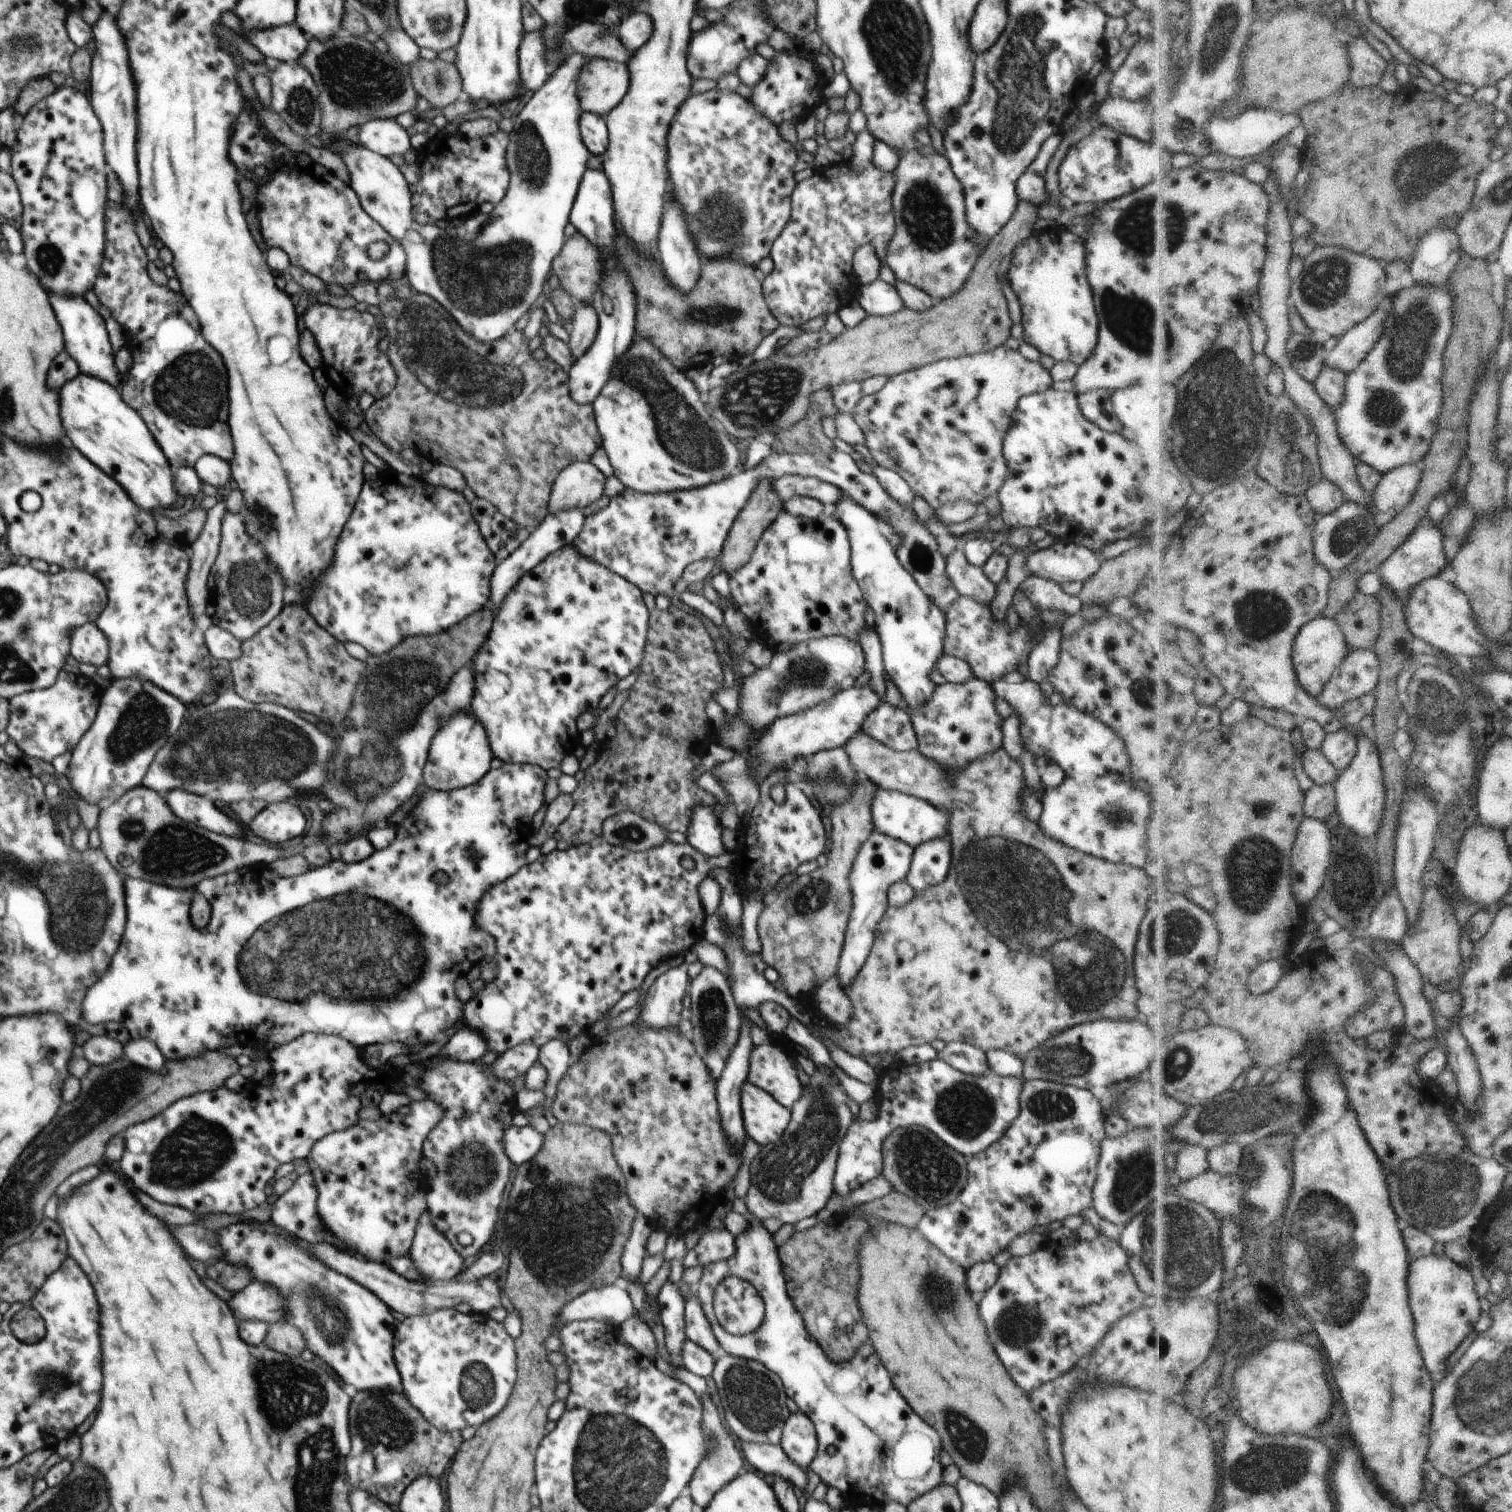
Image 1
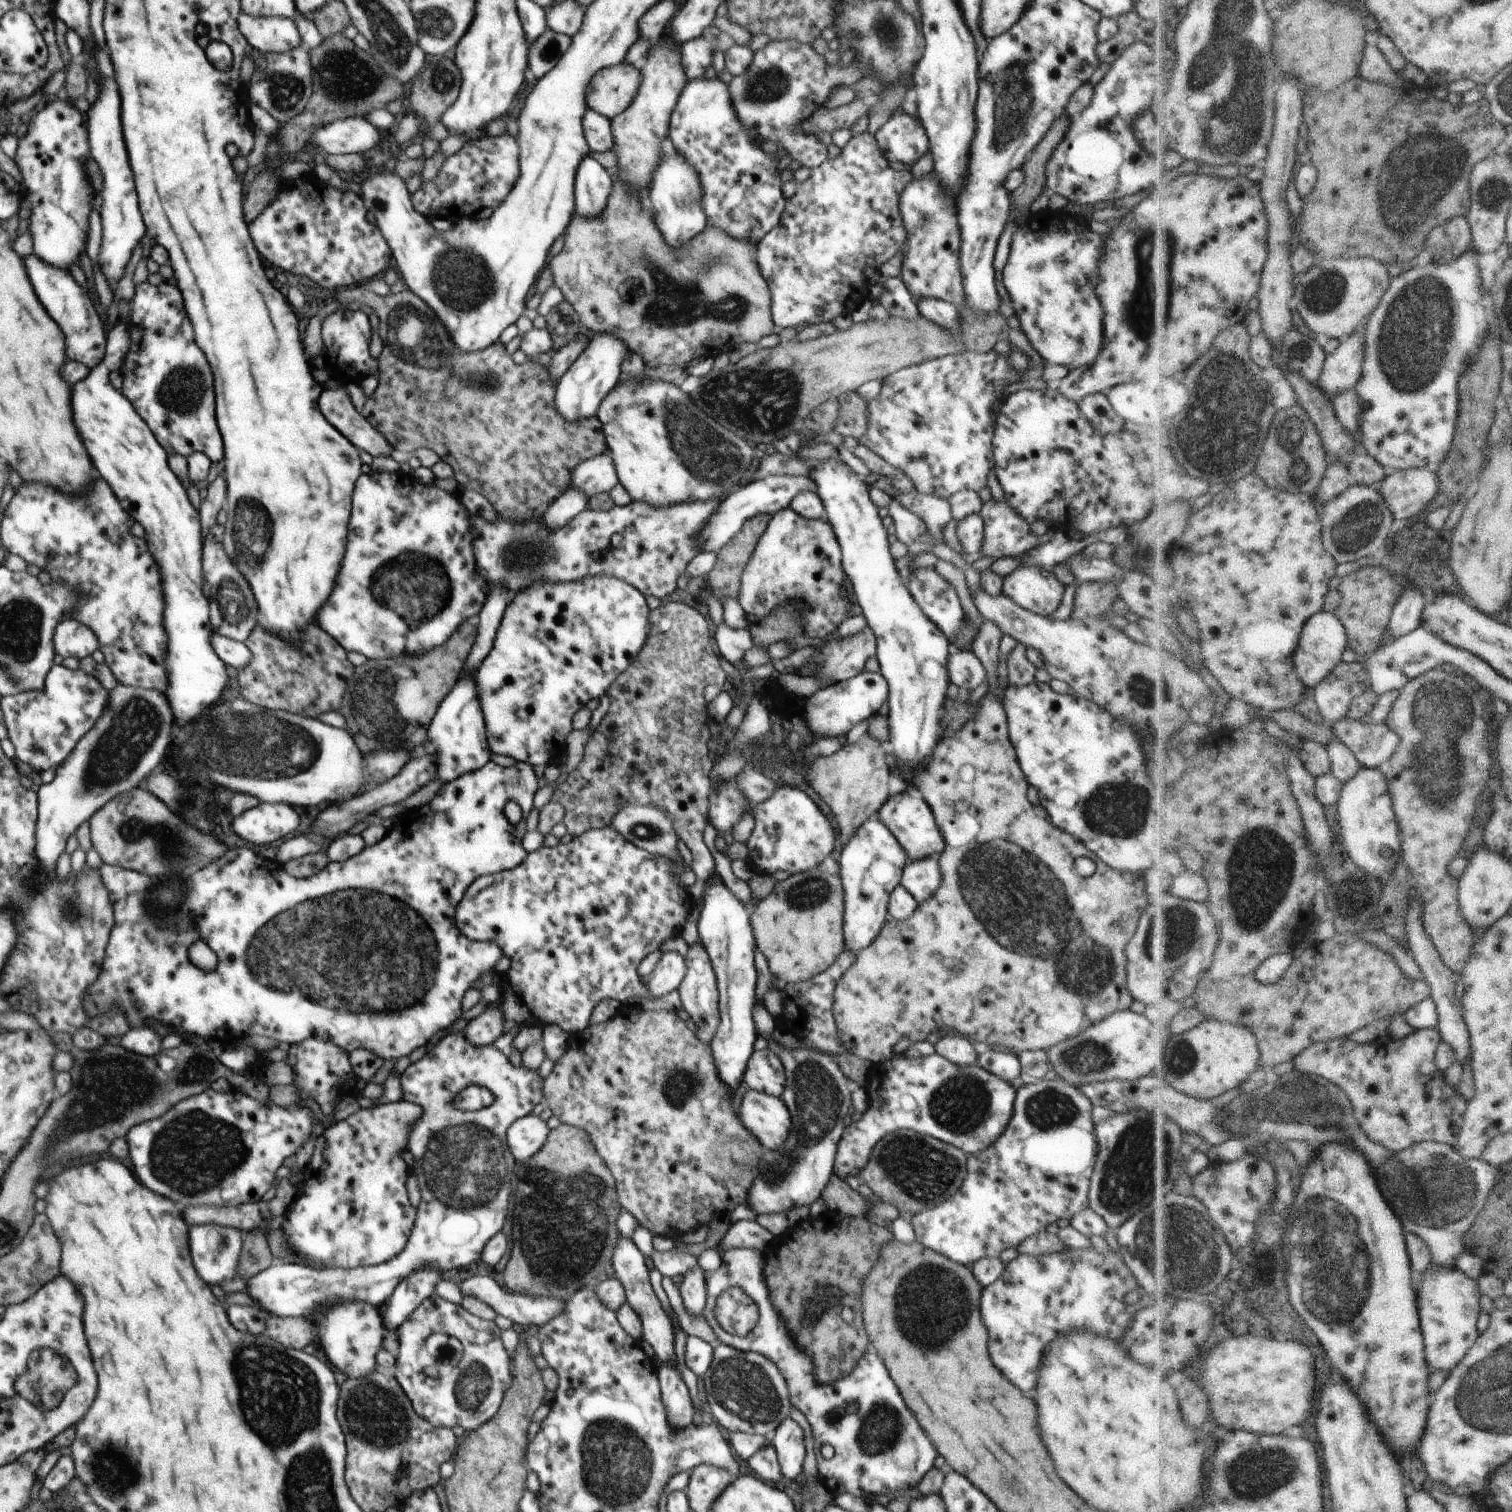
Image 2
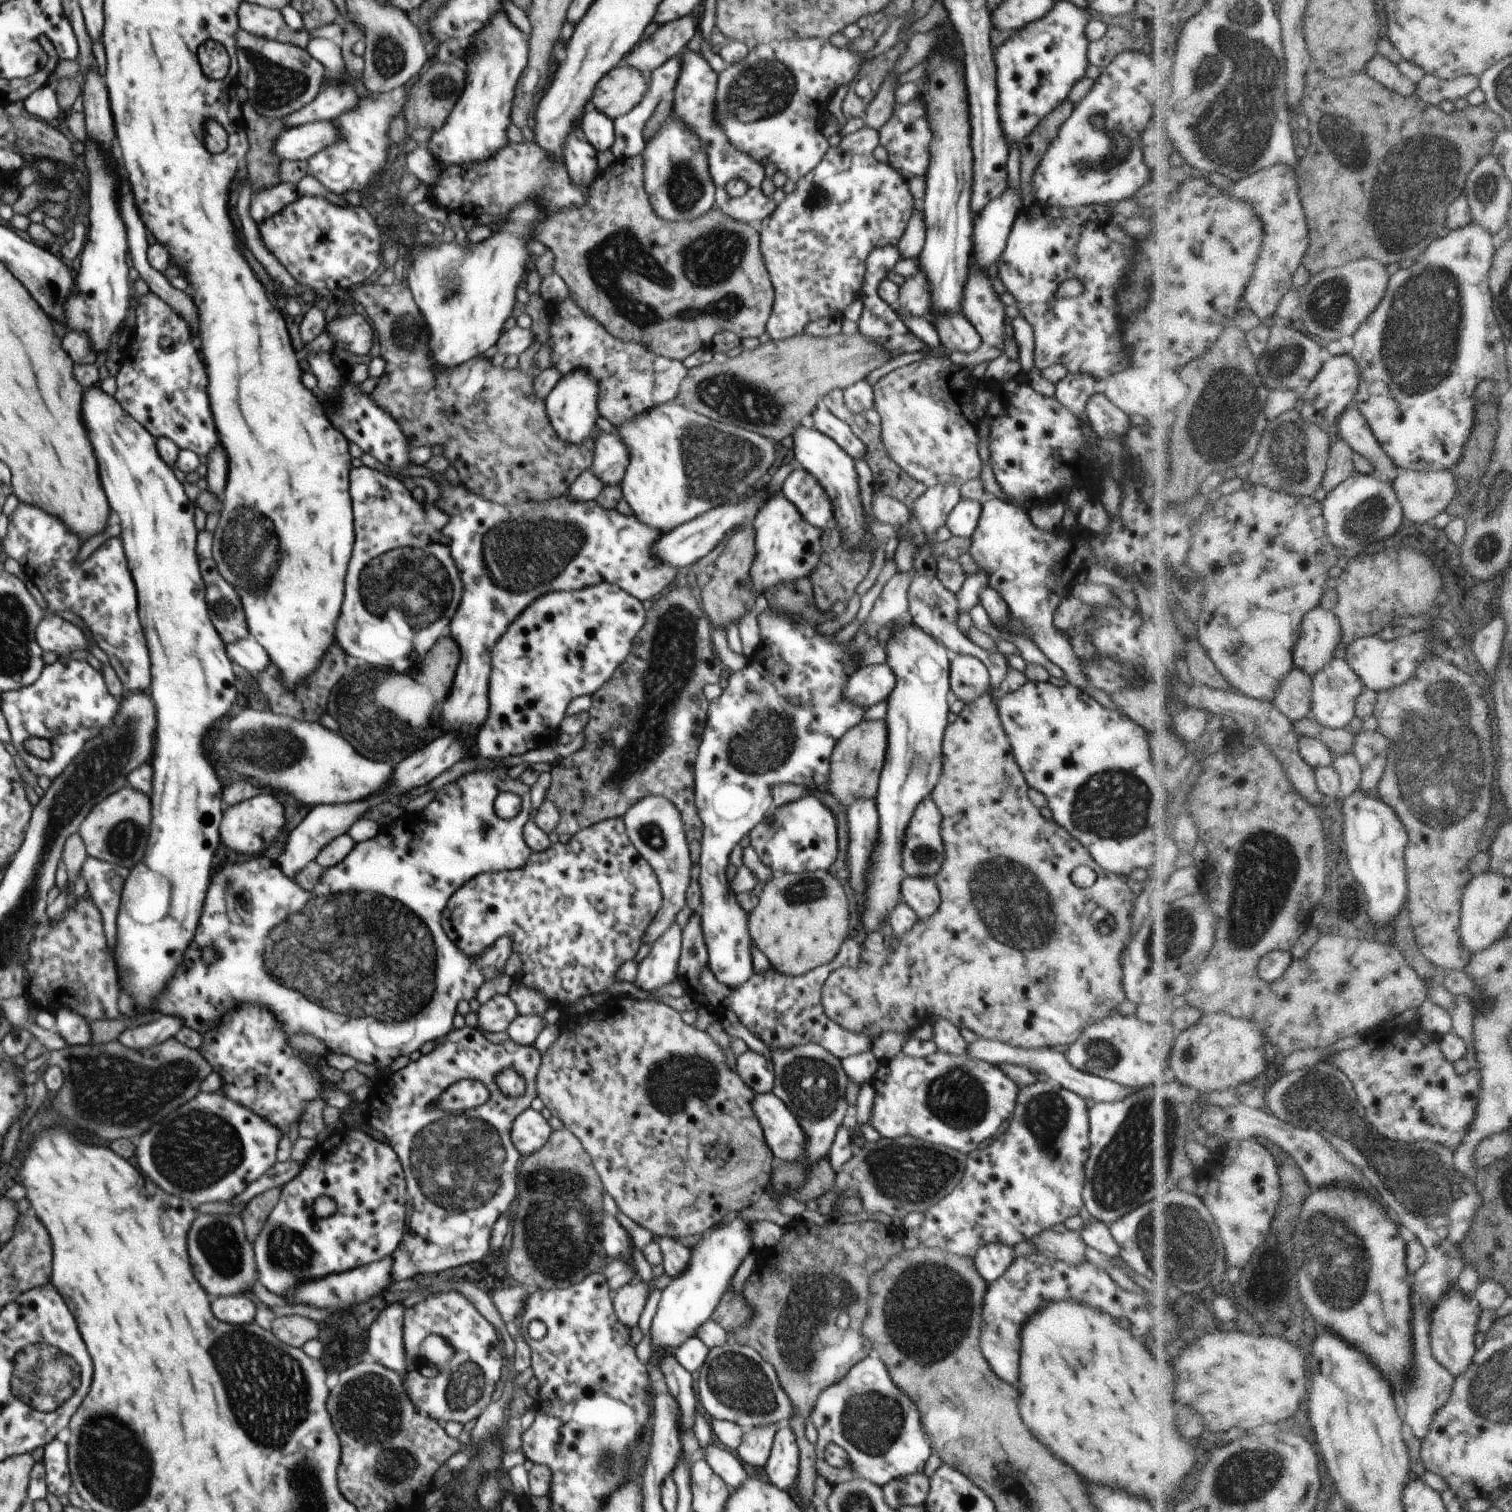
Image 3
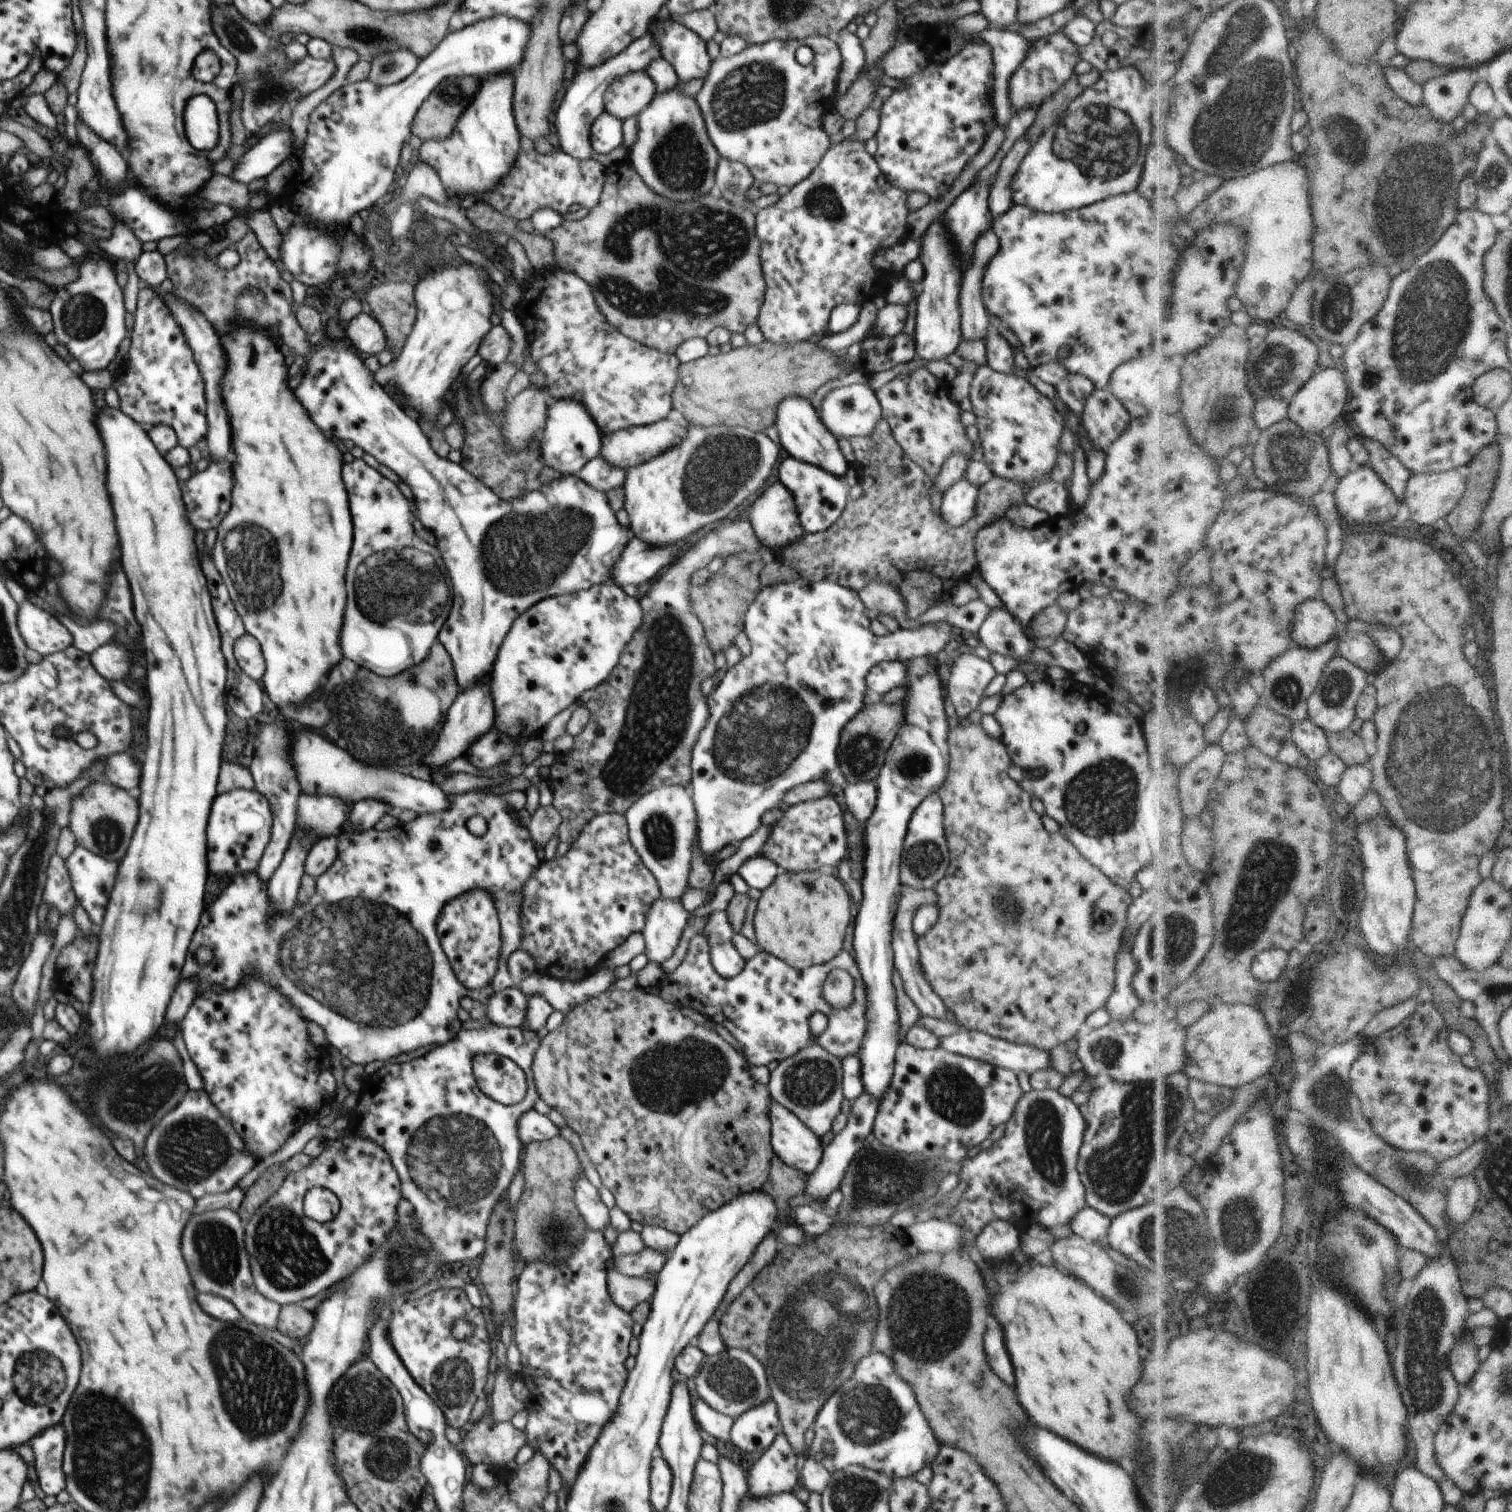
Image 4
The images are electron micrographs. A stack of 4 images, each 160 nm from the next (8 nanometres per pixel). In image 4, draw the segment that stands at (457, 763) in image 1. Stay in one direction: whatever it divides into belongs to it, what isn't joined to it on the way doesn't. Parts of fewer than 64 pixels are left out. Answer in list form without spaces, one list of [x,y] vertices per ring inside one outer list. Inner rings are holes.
[[[338,337],[334,341],[326,338],[323,341],[322,350],[317,350],[309,358],[308,372],[300,384],[300,388],[294,392],[298,396],[298,400],[304,404],[304,408],[308,408],[310,412],[310,418],[318,424],[320,428],[330,437],[339,438],[343,440],[352,440],[355,446],[359,446],[365,453],[371,454],[380,462],[394,470],[400,478],[403,479],[403,483],[411,488],[413,499],[417,506],[417,512],[420,512],[422,516],[422,524],[426,524],[426,528],[432,528],[432,532],[436,534],[438,538],[438,548],[442,552],[442,558],[446,562],[446,568],[450,572],[450,578],[452,578],[452,590],[454,590],[454,606],[450,609],[450,616],[448,620],[442,626],[437,639],[444,645],[444,648],[448,651],[448,654],[453,660],[453,669],[455,670],[455,677],[457,684],[460,688],[460,692],[473,687],[475,683],[483,680],[490,674],[493,669],[494,661],[496,660],[500,645],[504,640],[504,637],[508,634],[514,619],[517,619],[523,612],[526,612],[530,607],[533,607],[537,602],[542,599],[555,597],[556,595],[569,595],[578,591],[588,590],[594,586],[598,586],[602,583],[608,583],[613,577],[611,568],[621,559],[622,551],[629,543],[629,540],[634,537],[634,534],[630,532],[629,527],[622,526],[616,518],[615,512],[607,501],[606,495],[603,492],[598,491],[595,488],[590,488],[580,477],[576,475],[564,474],[561,479],[552,481],[550,484],[542,486],[538,491],[532,491],[522,494],[520,497],[516,497],[512,500],[501,500],[494,492],[492,492],[485,484],[482,484],[473,474],[470,474],[465,468],[462,468],[461,464],[455,464],[449,461],[447,458],[443,459],[438,456],[429,438],[426,437],[420,429],[419,423],[413,419],[409,414],[404,412],[402,406],[400,406],[380,385],[374,378],[373,373],[368,370],[364,364],[364,357],[360,356],[352,345],[347,342],[345,337]]]

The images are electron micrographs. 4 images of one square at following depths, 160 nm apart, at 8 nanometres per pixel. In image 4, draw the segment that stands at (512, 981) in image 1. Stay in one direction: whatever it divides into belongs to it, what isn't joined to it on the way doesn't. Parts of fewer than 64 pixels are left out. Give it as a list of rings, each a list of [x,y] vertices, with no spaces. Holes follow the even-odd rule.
[[[602,813],[594,815],[585,827],[580,831],[580,834],[575,838],[575,841],[570,845],[570,849],[563,856],[554,856],[551,859],[544,859],[534,869],[532,876],[526,879],[522,887],[522,900],[521,900],[521,927],[523,936],[521,938],[522,946],[530,952],[535,962],[535,971],[540,975],[548,975],[553,979],[570,981],[575,983],[585,979],[588,975],[592,974],[594,970],[600,968],[600,964],[608,954],[615,948],[618,948],[631,934],[640,934],[645,927],[645,920],[650,907],[661,898],[661,890],[654,875],[650,872],[649,868],[642,862],[640,855],[634,850],[632,843],[629,839],[629,832],[627,827],[627,820],[624,815],[620,813]],[[473,888],[453,898],[438,916],[438,936],[450,964],[469,989],[479,989],[492,980],[497,971],[501,948],[501,924],[493,894],[488,889]]]

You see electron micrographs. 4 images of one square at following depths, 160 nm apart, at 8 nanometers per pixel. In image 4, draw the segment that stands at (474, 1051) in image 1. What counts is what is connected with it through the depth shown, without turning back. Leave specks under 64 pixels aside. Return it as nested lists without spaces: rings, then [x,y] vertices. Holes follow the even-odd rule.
[[[516,986],[495,992],[485,1002],[488,1020],[499,1027],[521,1027],[527,1013],[526,998]]]

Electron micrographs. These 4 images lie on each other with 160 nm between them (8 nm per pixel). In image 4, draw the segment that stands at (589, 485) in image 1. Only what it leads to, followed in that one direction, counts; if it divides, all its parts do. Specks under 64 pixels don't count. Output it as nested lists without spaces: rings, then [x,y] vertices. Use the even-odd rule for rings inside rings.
[[[667,418],[649,425],[626,427],[613,433],[602,435],[599,456],[612,467],[618,467],[626,471],[630,467],[638,466],[644,461],[655,457],[658,453],[677,445],[686,433],[684,427]]]

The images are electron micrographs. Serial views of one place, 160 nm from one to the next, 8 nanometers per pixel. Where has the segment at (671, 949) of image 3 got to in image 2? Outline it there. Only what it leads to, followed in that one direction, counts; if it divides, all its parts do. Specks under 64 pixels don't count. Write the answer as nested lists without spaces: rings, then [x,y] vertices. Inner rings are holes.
[[[677,952],[666,953],[646,979],[647,989],[653,998],[660,998],[676,990],[687,971],[685,959]]]

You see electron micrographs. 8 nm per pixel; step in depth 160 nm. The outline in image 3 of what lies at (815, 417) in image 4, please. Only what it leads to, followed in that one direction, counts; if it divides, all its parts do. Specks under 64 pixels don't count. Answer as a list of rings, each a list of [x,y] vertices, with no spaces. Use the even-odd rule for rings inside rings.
[[[800,424],[794,439],[794,456],[798,466],[809,472],[825,490],[832,503],[832,524],[837,526],[843,538],[843,546],[854,552],[864,549],[869,543],[868,520],[864,515],[864,508],[860,500],[860,486],[858,485],[858,473],[856,464],[843,448],[840,448],[832,438],[819,433],[816,429],[807,428]]]

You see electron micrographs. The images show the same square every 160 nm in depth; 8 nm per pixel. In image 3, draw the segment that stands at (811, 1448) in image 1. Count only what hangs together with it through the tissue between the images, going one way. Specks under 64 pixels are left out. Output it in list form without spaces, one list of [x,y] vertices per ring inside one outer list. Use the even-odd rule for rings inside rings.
[[[788,1422],[777,1425],[764,1470],[770,1482],[782,1490],[786,1491],[796,1482],[799,1475],[799,1448],[793,1428]]]

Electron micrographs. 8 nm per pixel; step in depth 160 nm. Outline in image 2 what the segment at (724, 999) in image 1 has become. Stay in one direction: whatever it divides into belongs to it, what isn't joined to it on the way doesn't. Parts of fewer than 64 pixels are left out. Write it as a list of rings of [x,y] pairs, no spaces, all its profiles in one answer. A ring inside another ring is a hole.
[[[700,942],[689,946],[685,963],[687,971],[684,980],[682,980],[677,989],[679,990],[683,1008],[688,1012],[690,1019],[696,1025],[696,1036],[702,1043],[711,1046],[711,1040],[713,1039],[714,1033],[718,1030],[718,1025],[721,1021],[719,990],[713,964],[711,963],[707,950]]]

